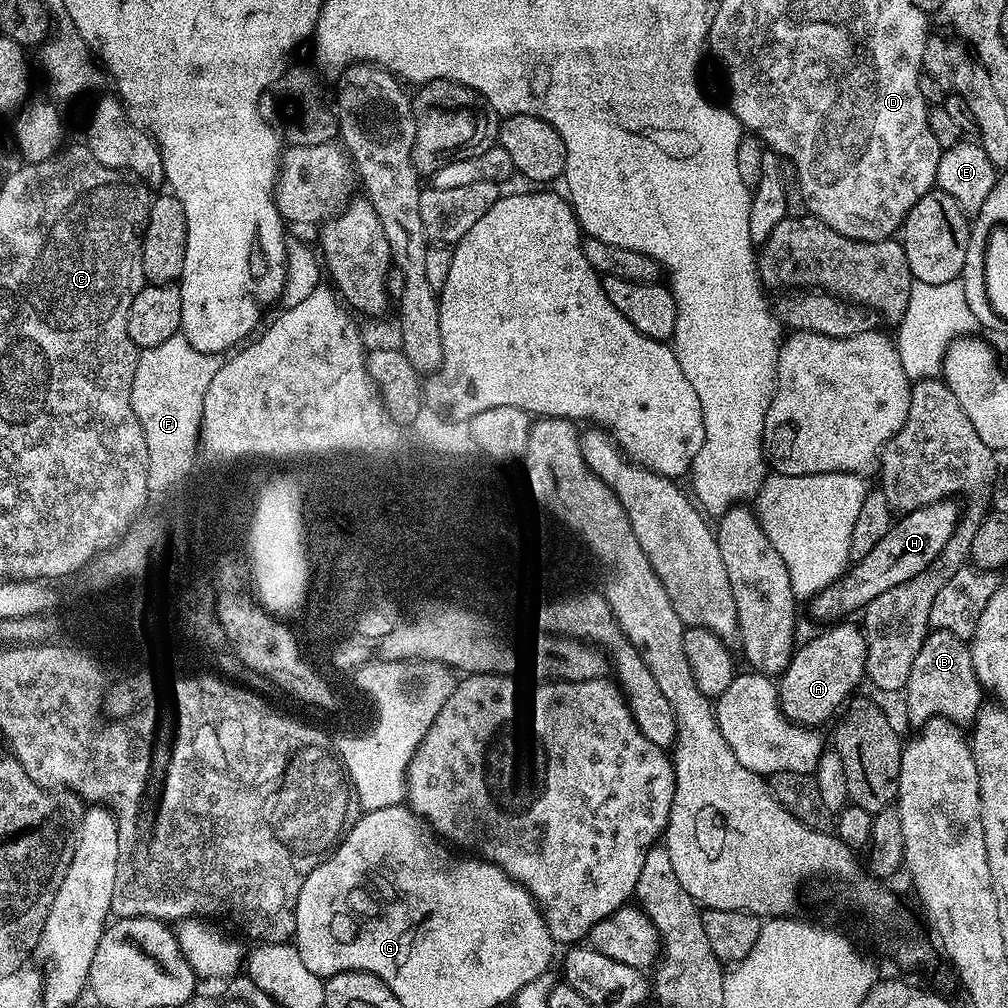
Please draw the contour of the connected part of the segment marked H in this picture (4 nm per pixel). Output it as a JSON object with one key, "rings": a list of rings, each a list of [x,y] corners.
{"rings":[[[955,499],[939,500],[933,504],[922,506],[913,512],[905,512],[893,523],[878,546],[861,560],[855,561],[840,579],[836,580],[826,590],[812,597],[810,607],[812,616],[824,622],[840,622],[851,612],[859,613],[867,608],[878,594],[886,594],[886,590],[894,590],[894,586],[902,586],[902,582],[910,582],[922,570],[926,570],[942,554],[942,550],[956,533],[956,526],[960,522],[962,508]]]}

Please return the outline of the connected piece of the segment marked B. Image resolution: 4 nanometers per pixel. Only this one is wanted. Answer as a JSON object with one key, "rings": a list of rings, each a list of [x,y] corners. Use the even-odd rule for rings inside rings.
{"rings":[[[929,631],[922,642],[922,650],[918,650],[918,658],[914,658],[906,695],[908,720],[915,726],[922,726],[928,720],[937,718],[953,720],[961,726],[971,725],[986,697],[985,689],[974,670],[971,647],[949,632]]]}

